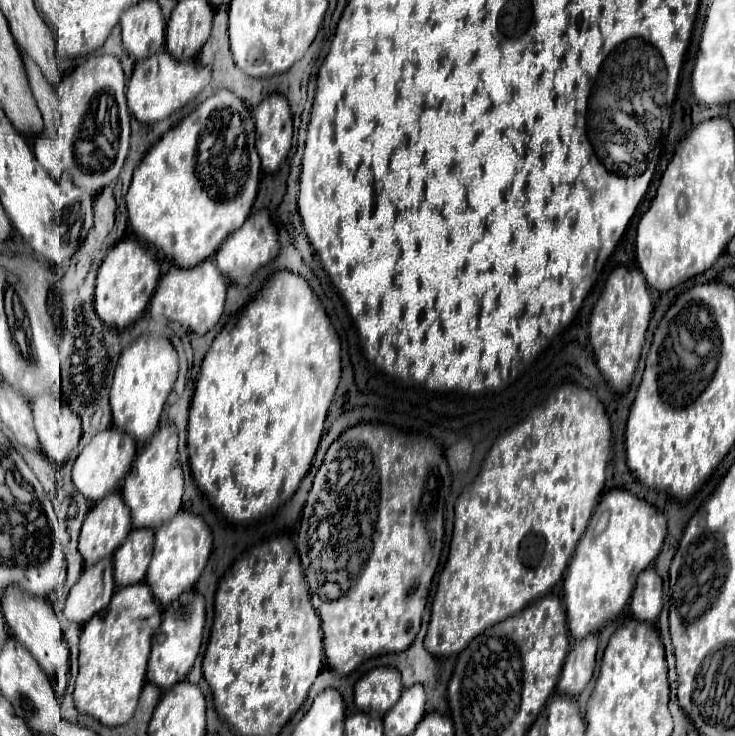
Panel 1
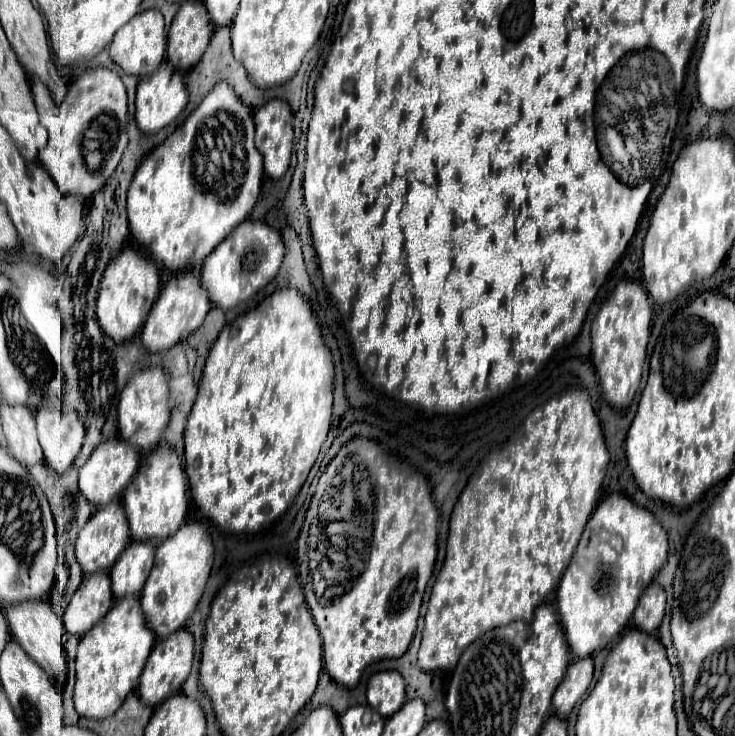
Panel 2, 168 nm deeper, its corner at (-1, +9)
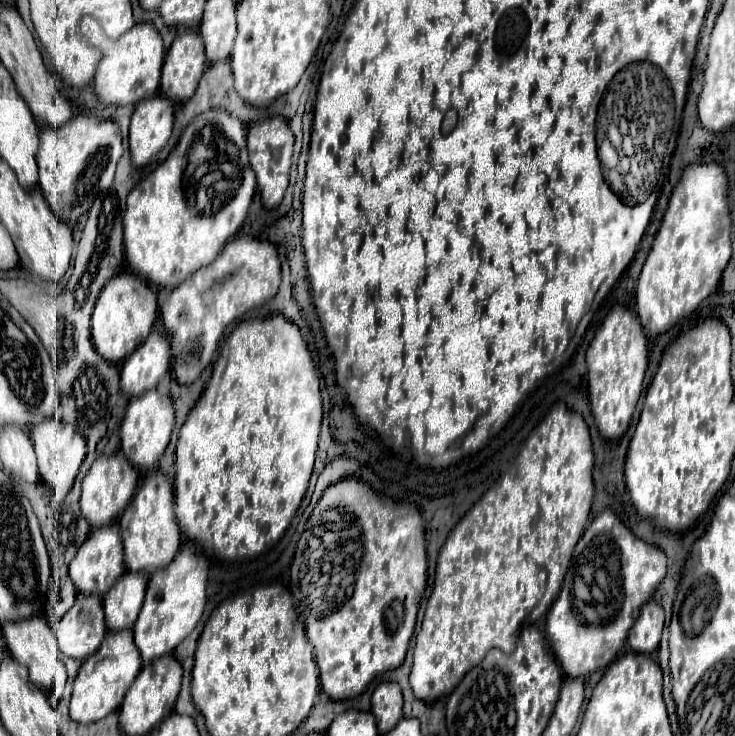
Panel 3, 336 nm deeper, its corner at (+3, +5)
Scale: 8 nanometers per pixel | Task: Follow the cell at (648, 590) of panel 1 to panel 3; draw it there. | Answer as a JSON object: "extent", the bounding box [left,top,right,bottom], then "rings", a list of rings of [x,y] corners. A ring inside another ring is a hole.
{"extent":[628,600,664,654],"rings":[[[654,600],[642,606],[640,618],[636,626],[632,626],[632,634],[628,636],[628,648],[636,654],[654,654],[660,644],[664,626],[664,608]]]}

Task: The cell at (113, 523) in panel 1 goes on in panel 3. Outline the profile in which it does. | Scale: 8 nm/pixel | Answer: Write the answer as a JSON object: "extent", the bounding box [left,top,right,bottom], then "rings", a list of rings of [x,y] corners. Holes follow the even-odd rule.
{"extent":[70,524,124,598],"rings":[[[116,524],[104,526],[104,530],[90,532],[88,540],[80,546],[78,554],[70,562],[70,580],[80,594],[94,594],[102,598],[116,580],[124,574],[124,554],[122,554],[122,542],[120,542],[120,530]]]}

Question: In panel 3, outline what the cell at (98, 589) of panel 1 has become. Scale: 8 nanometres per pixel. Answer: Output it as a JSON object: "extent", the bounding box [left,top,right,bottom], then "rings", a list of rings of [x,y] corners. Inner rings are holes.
{"extent":[56,594,104,662],"rings":[[[78,594],[72,610],[68,610],[56,626],[58,648],[66,656],[82,662],[100,648],[104,636],[102,600]]]}

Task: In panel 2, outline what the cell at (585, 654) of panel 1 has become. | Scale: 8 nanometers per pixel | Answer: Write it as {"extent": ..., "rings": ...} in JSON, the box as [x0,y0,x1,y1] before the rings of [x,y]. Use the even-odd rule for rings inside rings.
{"extent":[552,656,594,718],"rings":[[[588,656],[588,658],[574,658],[568,664],[566,676],[560,682],[560,686],[556,688],[554,698],[552,698],[552,710],[560,718],[568,718],[568,714],[572,712],[576,702],[588,690],[590,682],[592,682],[592,676],[594,676],[594,660],[592,660],[592,656]]]}

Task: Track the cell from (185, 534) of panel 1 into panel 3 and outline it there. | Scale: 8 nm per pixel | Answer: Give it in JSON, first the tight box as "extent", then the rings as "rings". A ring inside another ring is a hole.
{"extent":[132,546,206,666],"rings":[[[184,546],[176,556],[176,562],[172,562],[172,566],[164,570],[164,574],[156,574],[156,578],[148,580],[146,600],[132,630],[144,666],[148,666],[152,660],[160,656],[172,654],[172,650],[180,642],[184,642],[186,636],[196,628],[206,604],[206,578],[206,558],[198,554],[192,546]]]}

